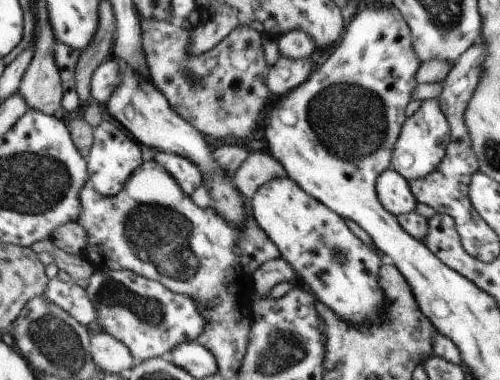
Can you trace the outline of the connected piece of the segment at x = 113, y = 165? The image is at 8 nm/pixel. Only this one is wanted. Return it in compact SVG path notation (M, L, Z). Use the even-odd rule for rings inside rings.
M103 119L101 125L94 129L94 143L86 159L88 173L91 175L89 184L95 188L96 193L104 197L117 196L143 163L139 145L130 135L125 135L117 125L107 119Z

